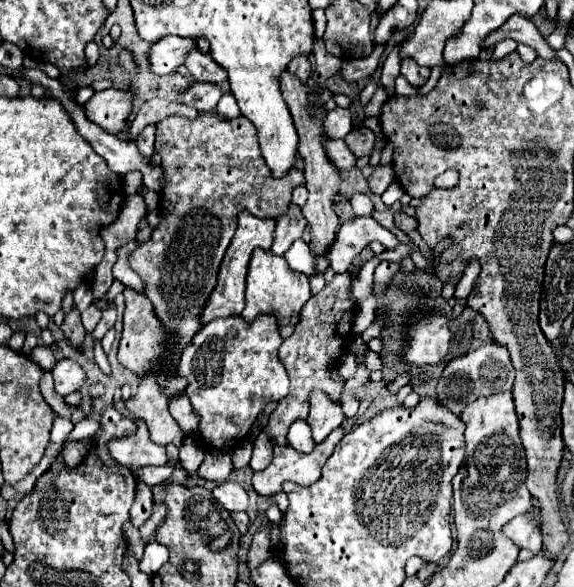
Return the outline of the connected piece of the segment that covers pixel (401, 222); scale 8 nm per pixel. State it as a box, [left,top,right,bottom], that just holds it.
[396,214,418,234]

